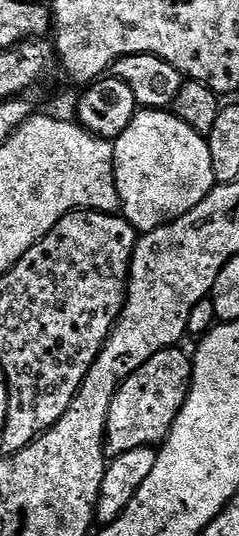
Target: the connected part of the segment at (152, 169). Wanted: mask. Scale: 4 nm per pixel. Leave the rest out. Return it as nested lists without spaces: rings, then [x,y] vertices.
[[[136,111],[129,126],[125,126],[123,133],[113,143],[115,185],[119,195],[121,215],[133,225],[136,233],[152,232],[170,220],[181,218],[181,214],[193,210],[193,206],[197,206],[197,202],[205,199],[216,185],[208,141],[197,130],[185,126],[185,122],[178,120],[170,111]]]

